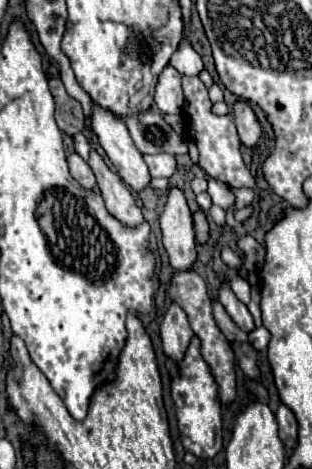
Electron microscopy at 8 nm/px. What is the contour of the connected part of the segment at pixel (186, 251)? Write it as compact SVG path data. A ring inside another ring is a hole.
M170 188L164 212L160 216L162 242L170 256L170 266L192 266L196 252L196 238L192 228L192 214L180 188Z

